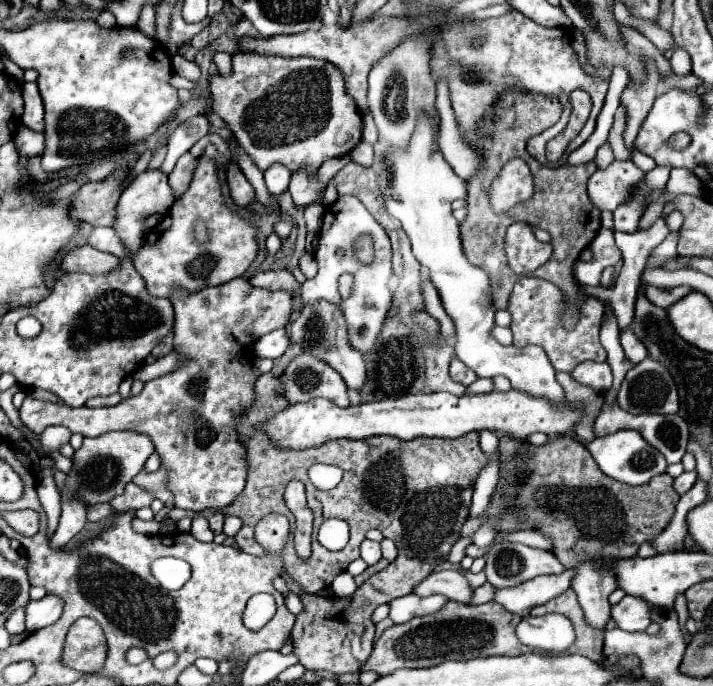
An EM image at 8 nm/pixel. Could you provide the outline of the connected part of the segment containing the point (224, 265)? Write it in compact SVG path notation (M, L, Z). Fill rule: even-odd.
M198 157L192 183L182 193L160 223L146 233L144 243L130 255L136 271L144 277L146 287L156 297L170 297L174 287L186 291L200 291L204 287L222 285L234 277L244 275L258 255L258 227L240 217L238 209L224 201L216 163L208 157ZM202 221L208 229L208 241L198 243L194 237L194 223Z

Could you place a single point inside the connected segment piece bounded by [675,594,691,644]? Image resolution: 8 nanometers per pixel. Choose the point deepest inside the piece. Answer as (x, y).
(680, 602)

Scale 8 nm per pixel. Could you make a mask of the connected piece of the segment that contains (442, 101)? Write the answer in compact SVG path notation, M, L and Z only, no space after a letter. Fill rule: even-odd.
M440 79L436 83L436 111L440 117L440 151L444 153L444 159L452 165L452 169L468 181L478 173L478 153L472 151L468 145L464 145L458 121L454 117L454 109L450 105L450 87L446 79Z

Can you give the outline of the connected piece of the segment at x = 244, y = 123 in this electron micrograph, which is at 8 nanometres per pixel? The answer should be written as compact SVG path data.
M248 51L248 53L236 53L234 57L234 67L230 71L230 75L216 75L210 83L210 89L212 89L212 99L214 99L214 113L220 115L230 131L234 133L236 141L240 143L240 147L246 151L246 155L256 163L256 167L260 171L266 171L272 163L282 163L286 165L290 171L298 171L300 167L310 167L314 169L314 173L318 171L318 167L326 161L326 159L332 159L332 157L342 157L346 153L350 153L358 143L360 143L360 137L362 137L362 117L360 117L360 111L356 107L356 101L346 93L346 79L344 75L340 73L340 69L328 61L320 61L320 59L314 59L314 57L280 57L280 55L258 55L254 51Z

